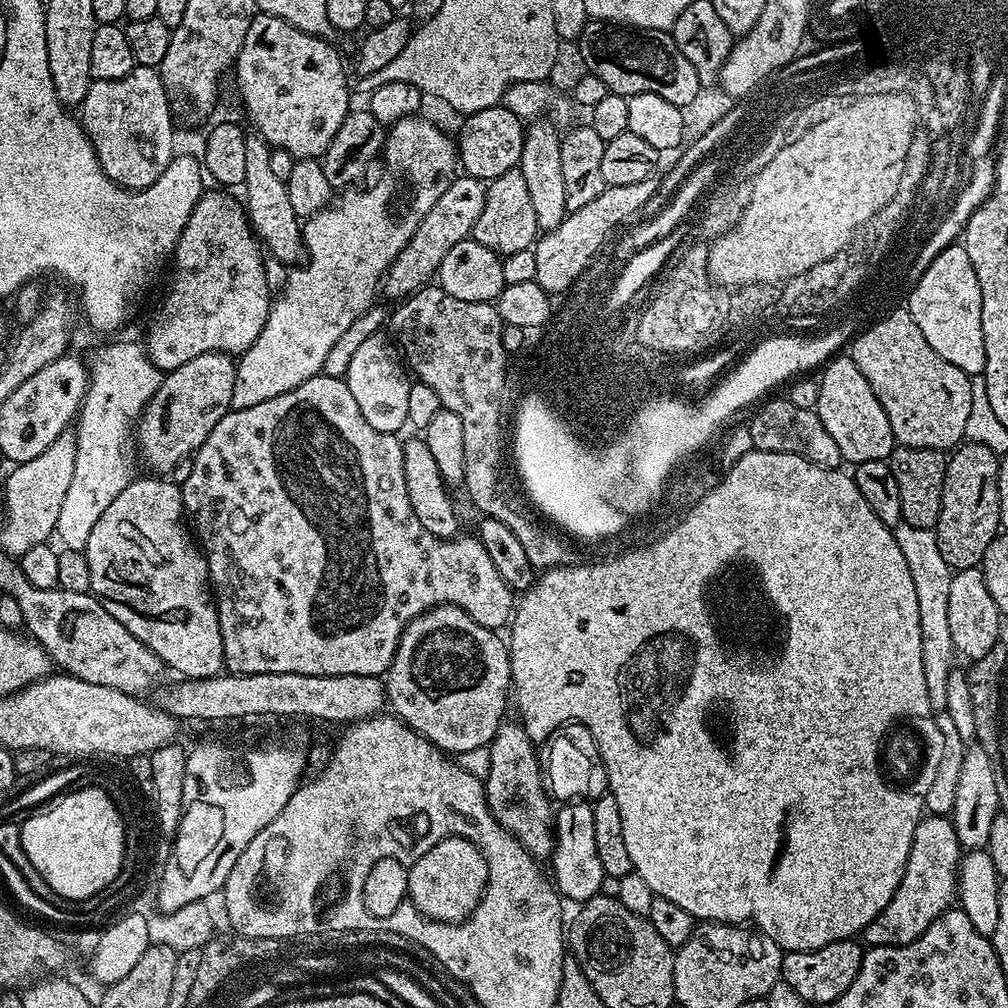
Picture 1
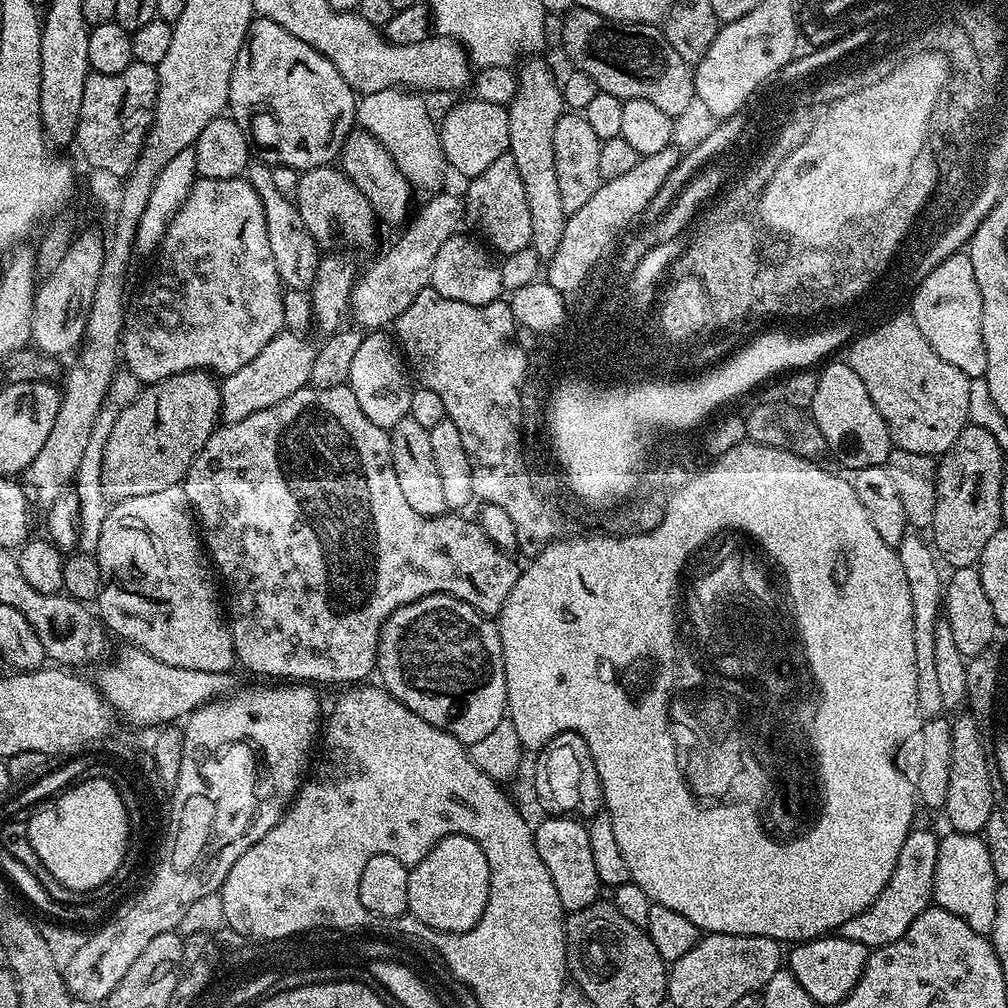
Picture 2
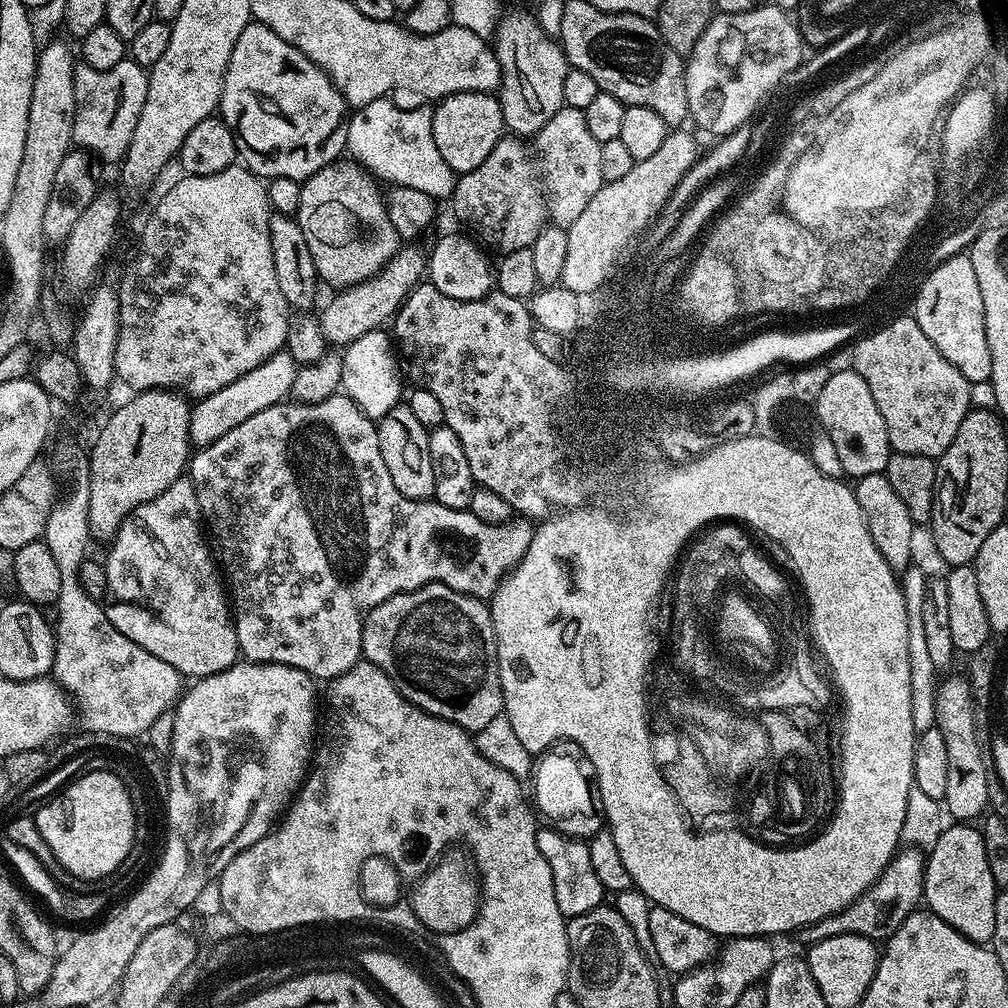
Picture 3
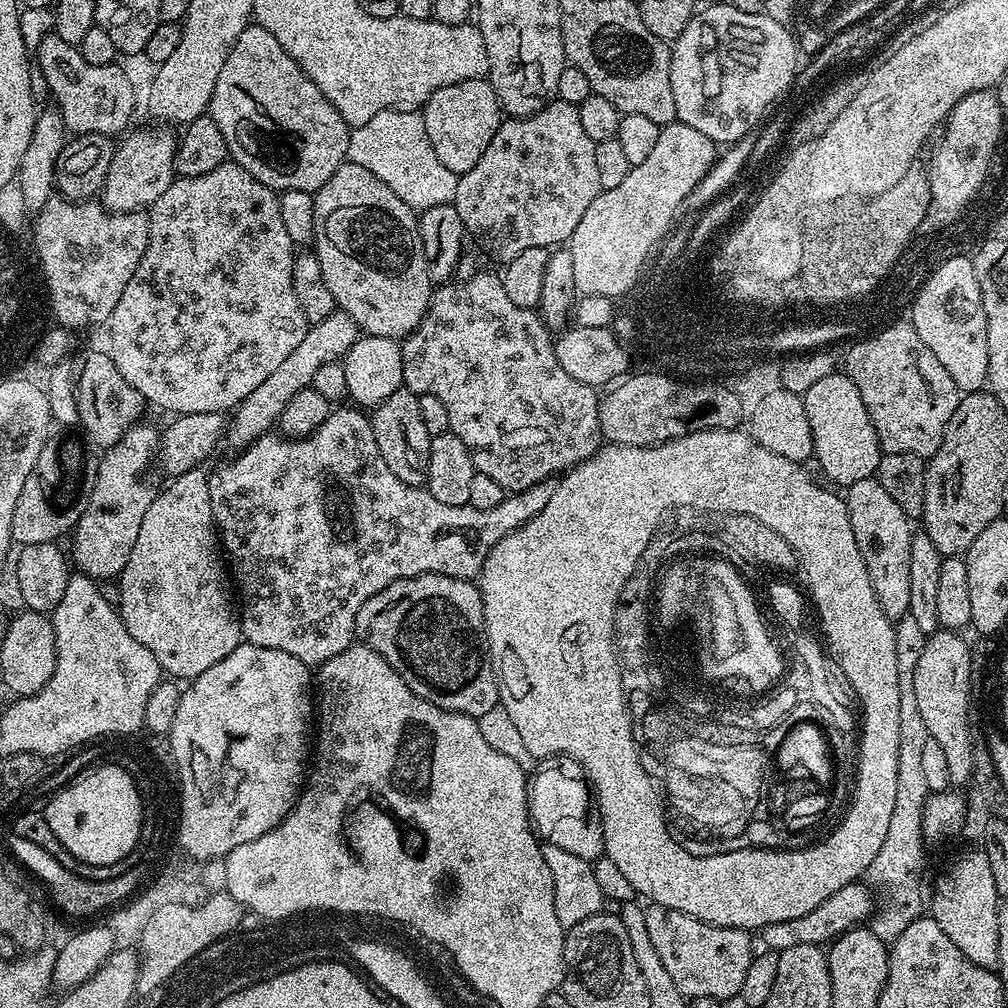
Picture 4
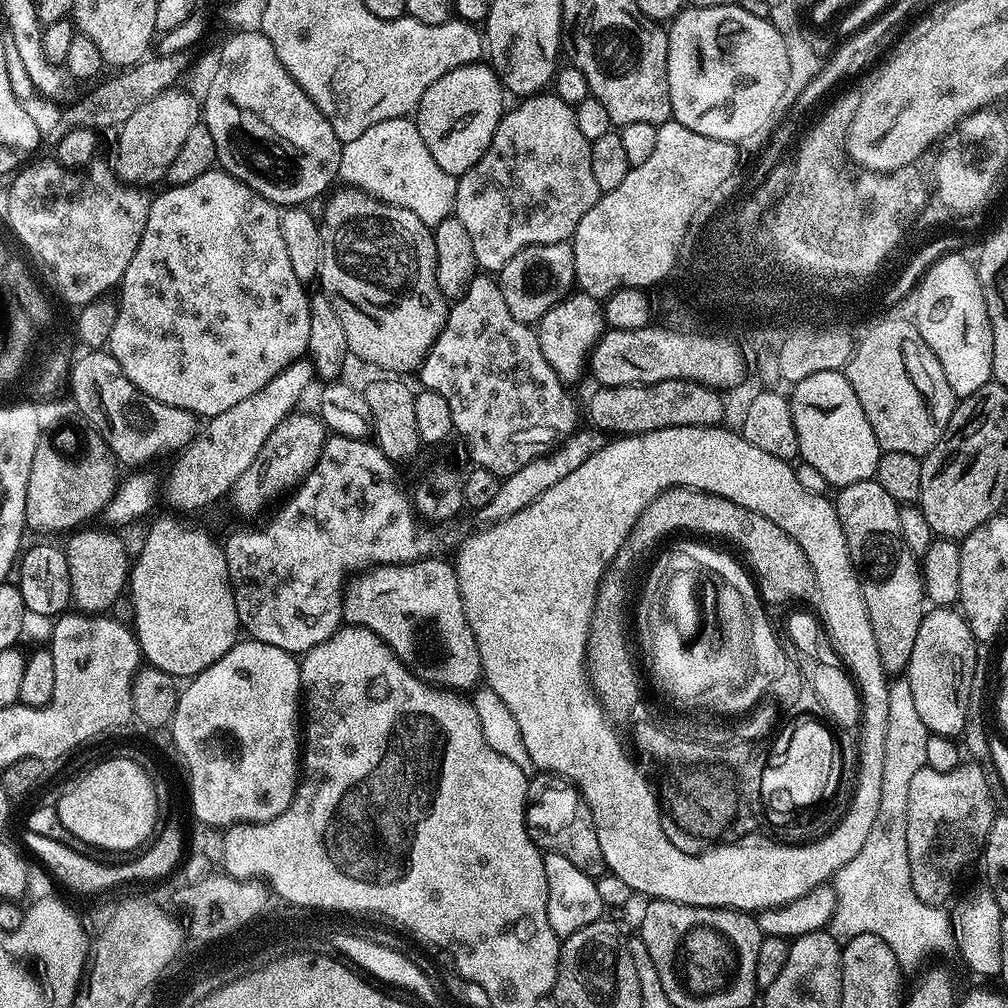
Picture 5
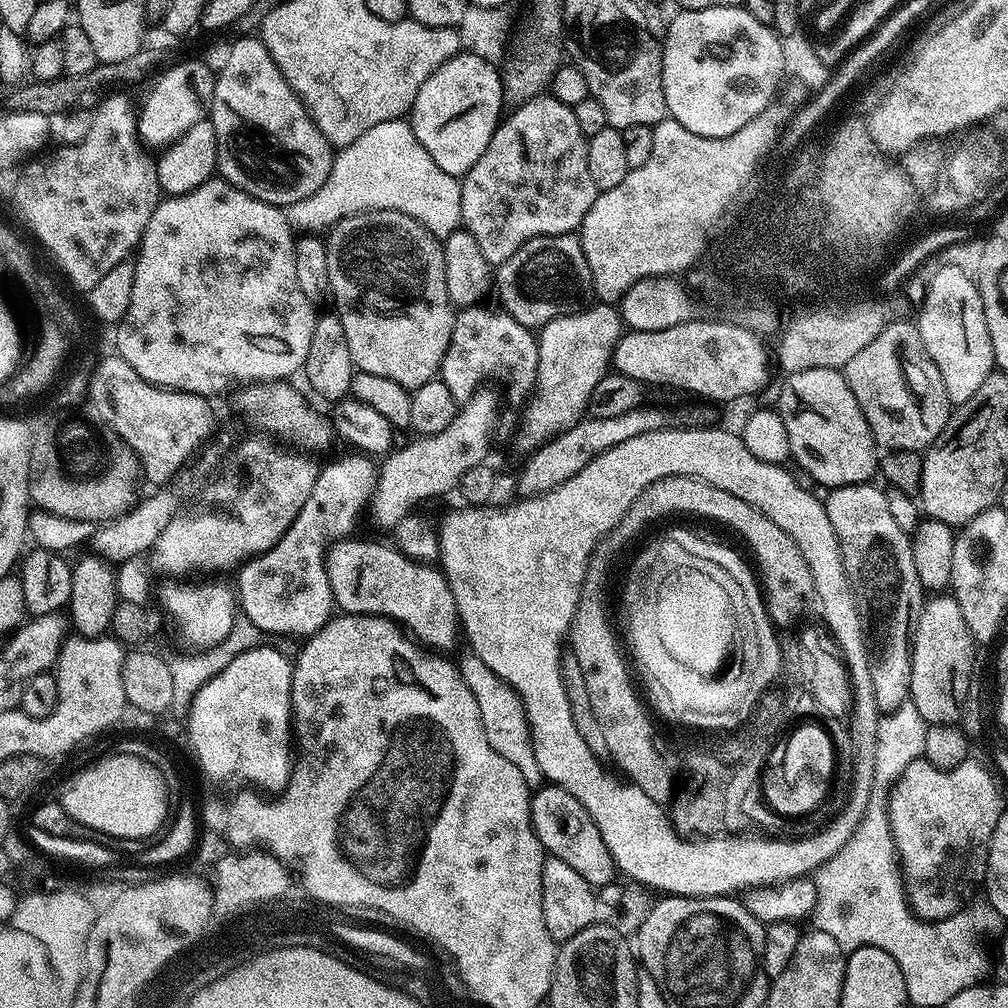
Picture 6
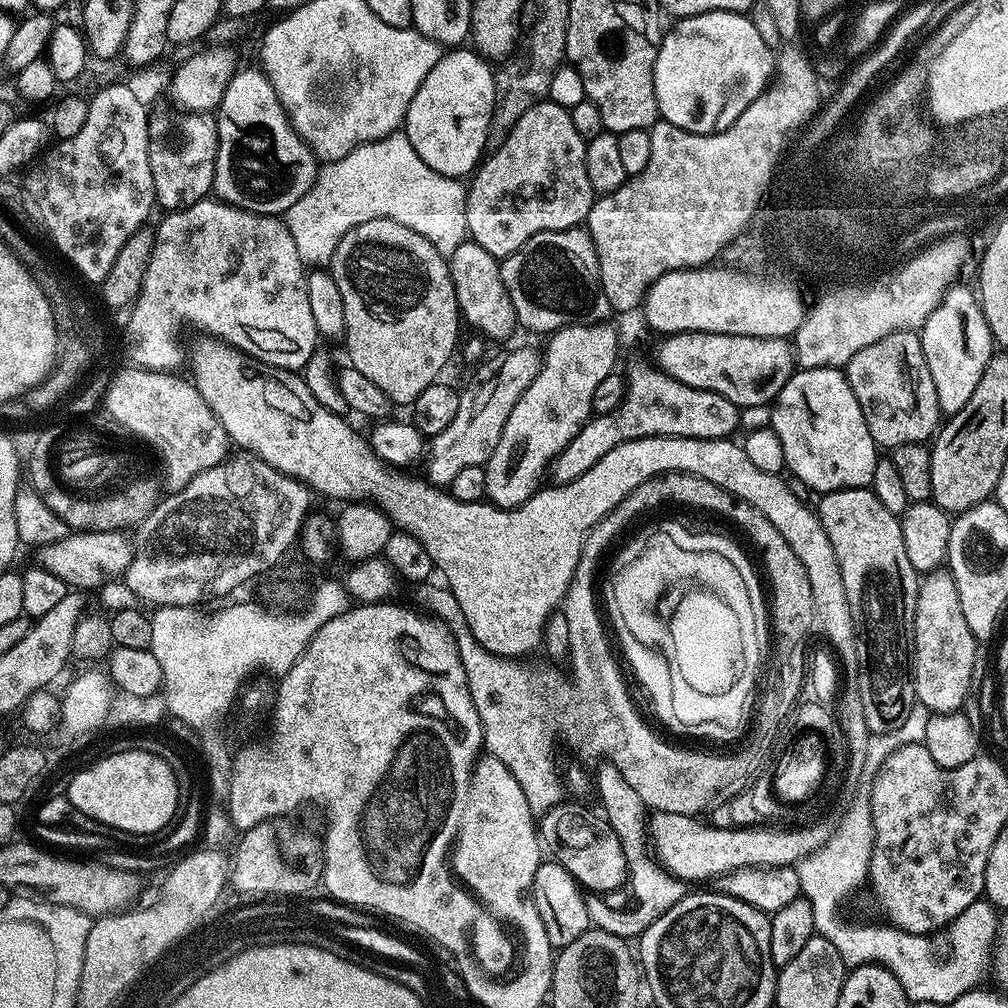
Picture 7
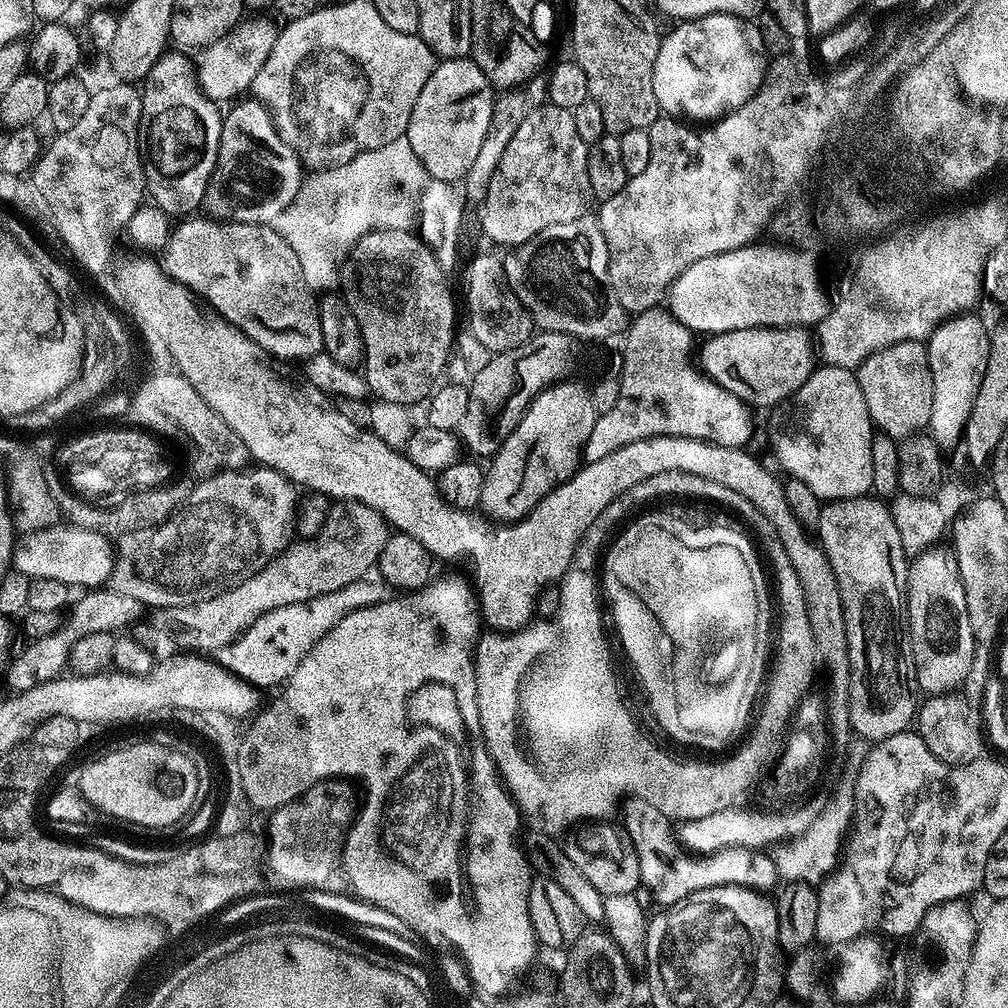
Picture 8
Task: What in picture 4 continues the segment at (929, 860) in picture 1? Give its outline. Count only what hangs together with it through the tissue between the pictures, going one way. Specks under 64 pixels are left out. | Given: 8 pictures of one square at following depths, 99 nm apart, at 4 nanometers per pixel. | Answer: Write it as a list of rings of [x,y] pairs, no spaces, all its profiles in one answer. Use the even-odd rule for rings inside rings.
[[[857,882],[842,886],[835,894],[830,894],[826,902],[814,906],[810,914],[802,914],[802,918],[790,918],[790,922],[770,922],[770,926],[759,929],[758,940],[769,952],[779,954],[784,950],[792,949],[794,946],[811,945],[827,946],[843,932],[848,932],[854,927],[863,925],[871,917],[874,911],[874,892],[867,883]]]

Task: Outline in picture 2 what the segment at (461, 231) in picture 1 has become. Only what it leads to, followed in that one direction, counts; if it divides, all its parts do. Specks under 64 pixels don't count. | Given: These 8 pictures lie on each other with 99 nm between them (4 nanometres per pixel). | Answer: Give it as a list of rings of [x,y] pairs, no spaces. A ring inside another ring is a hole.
[[[443,192],[433,195],[429,199],[433,200],[420,213],[417,211],[411,217],[410,223],[403,229],[405,232],[361,276],[359,273],[358,279],[353,283],[350,316],[357,320],[353,321],[361,329],[387,329],[387,324],[389,327],[395,322],[402,310],[406,310],[406,306],[418,298],[421,290],[429,287],[434,258],[438,258],[438,250],[442,250],[442,242],[457,235],[459,228],[456,227],[464,220],[463,199],[452,192]]]

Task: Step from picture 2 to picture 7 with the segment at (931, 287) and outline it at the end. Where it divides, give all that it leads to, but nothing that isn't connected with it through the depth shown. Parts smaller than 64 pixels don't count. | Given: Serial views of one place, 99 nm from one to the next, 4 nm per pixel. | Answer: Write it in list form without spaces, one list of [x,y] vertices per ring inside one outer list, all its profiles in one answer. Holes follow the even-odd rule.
[[[952,286],[945,291],[940,304],[918,332],[926,366],[930,366],[930,378],[934,378],[934,390],[938,390],[938,406],[944,414],[962,410],[962,406],[970,402],[970,394],[974,394],[982,379],[986,362],[994,355],[992,331],[980,308],[977,293],[960,287]]]

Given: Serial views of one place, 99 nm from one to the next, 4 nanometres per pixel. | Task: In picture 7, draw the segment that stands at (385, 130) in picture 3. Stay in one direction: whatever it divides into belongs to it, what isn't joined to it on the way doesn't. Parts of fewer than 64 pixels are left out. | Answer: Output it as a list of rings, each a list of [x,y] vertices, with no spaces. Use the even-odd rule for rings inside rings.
[[[397,130],[390,133],[389,136],[381,137],[380,140],[372,140],[369,144],[358,145],[354,151],[350,154],[346,154],[346,158],[325,163],[323,167],[317,171],[314,186],[310,186],[310,190],[306,194],[302,194],[302,198],[298,198],[298,202],[294,202],[294,206],[290,206],[288,212],[283,213],[282,219],[284,225],[290,230],[290,238],[294,238],[294,246],[298,246],[298,254],[304,259],[305,263],[310,266],[327,265],[329,261],[331,261],[334,250],[338,246],[340,239],[354,226],[358,226],[362,222],[370,222],[374,218],[390,218],[394,222],[402,222],[402,226],[410,226],[410,230],[422,234],[444,257],[450,258],[454,254],[454,250],[458,250],[460,243],[468,236],[468,223],[466,222],[467,201],[468,194],[465,185],[455,176],[443,176],[434,170],[430,170],[430,166],[426,166],[426,162],[422,162],[422,158],[418,158],[418,150],[414,150],[414,146],[410,146],[408,137],[404,135],[403,131]]]

